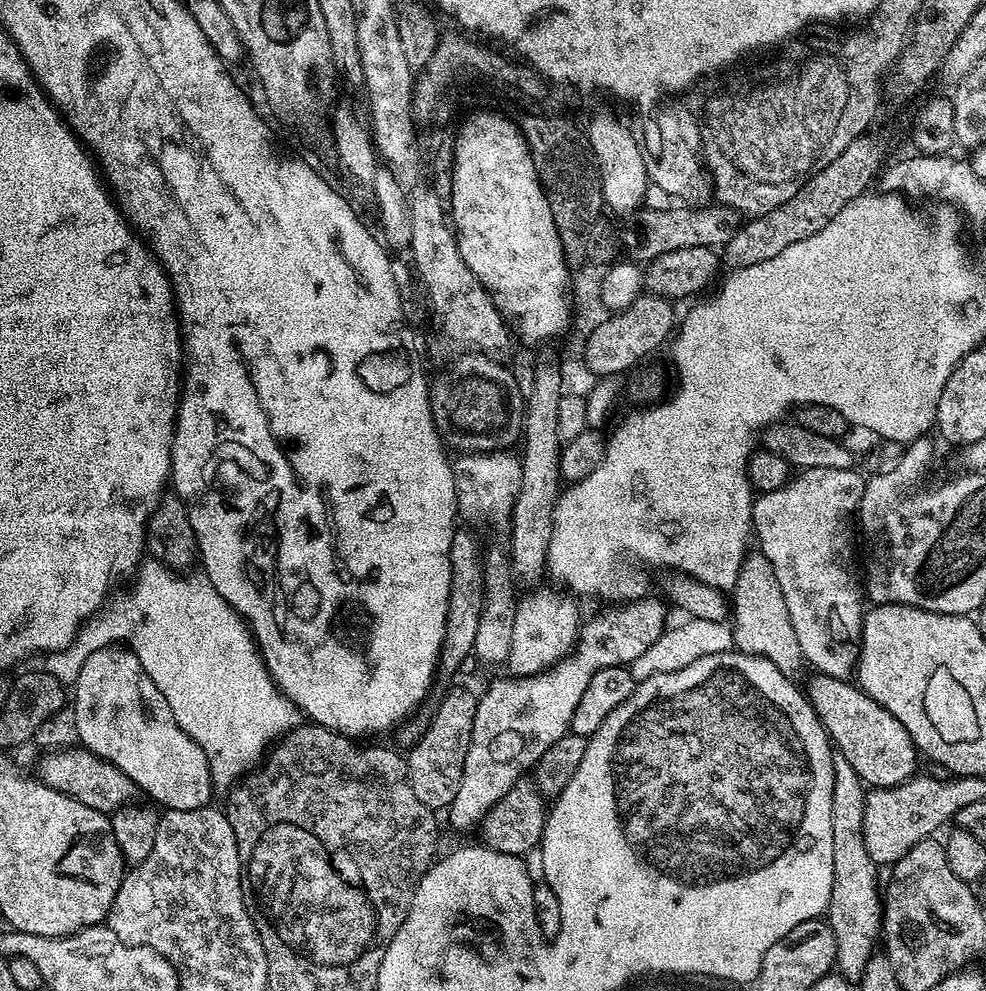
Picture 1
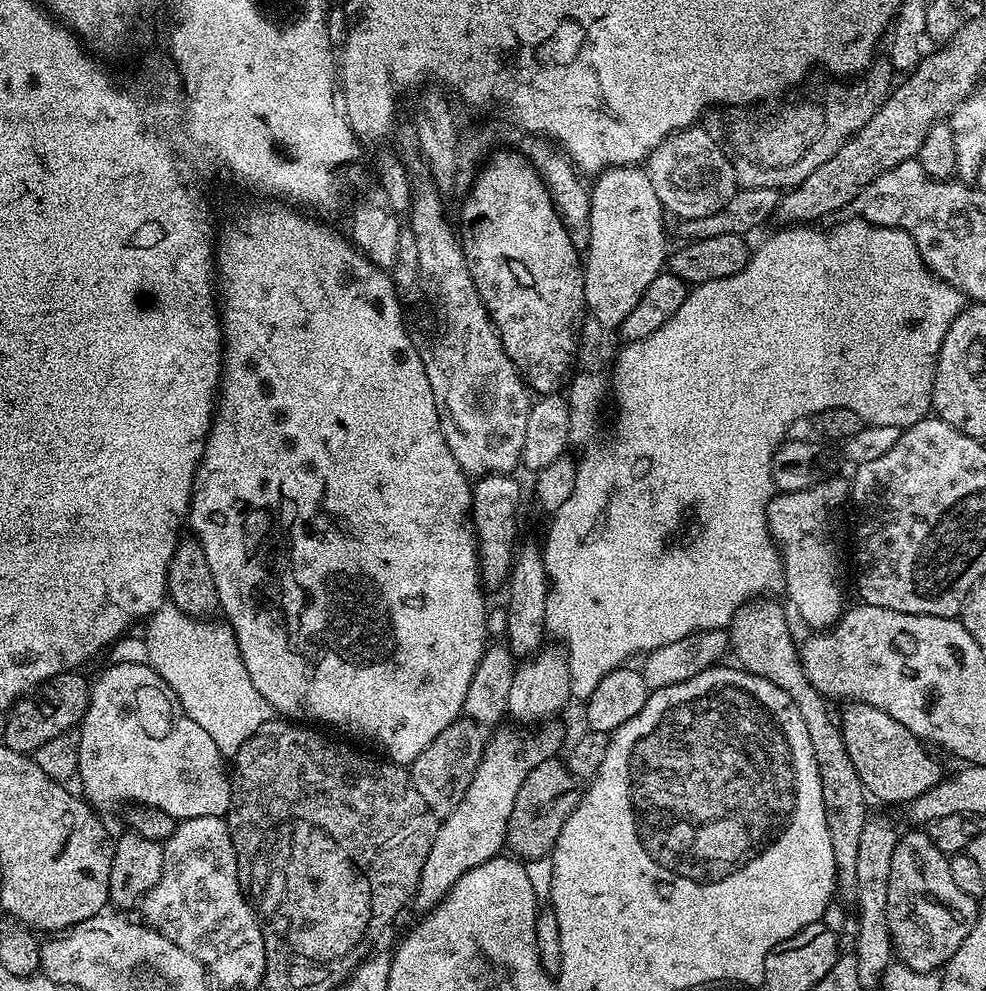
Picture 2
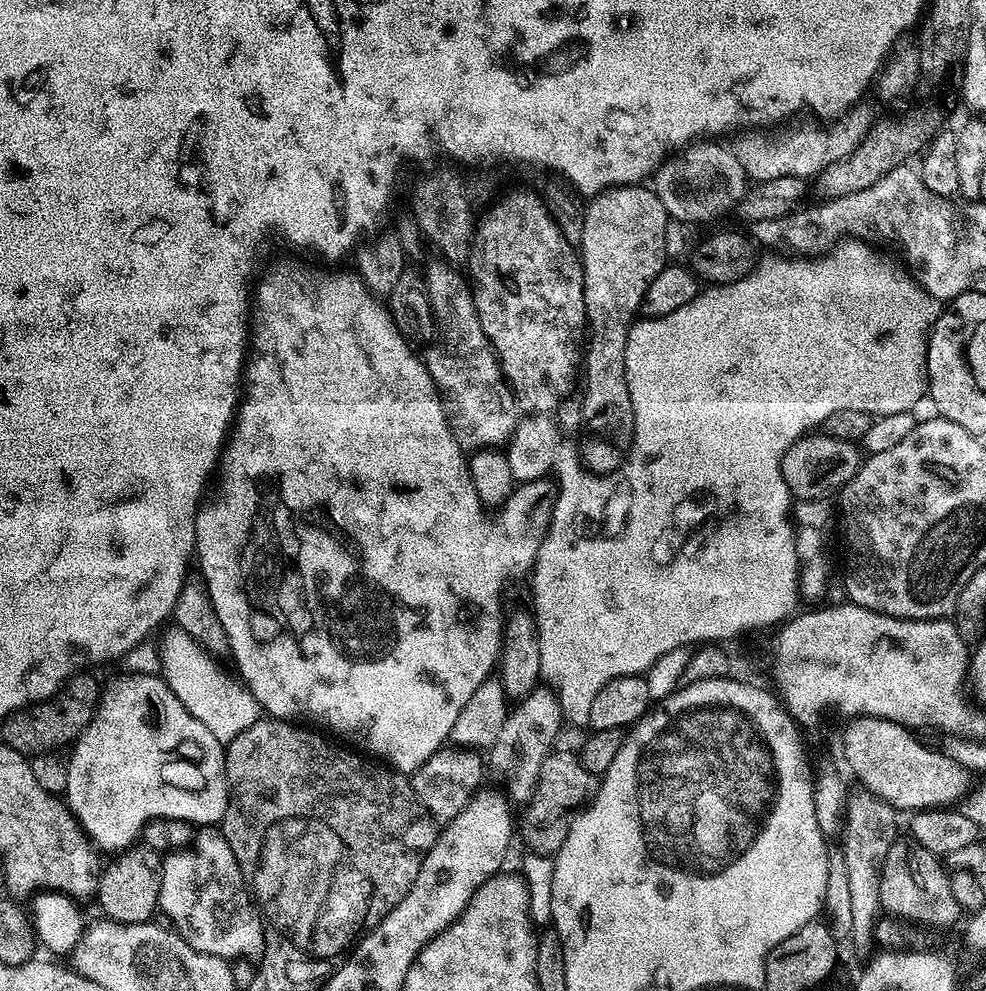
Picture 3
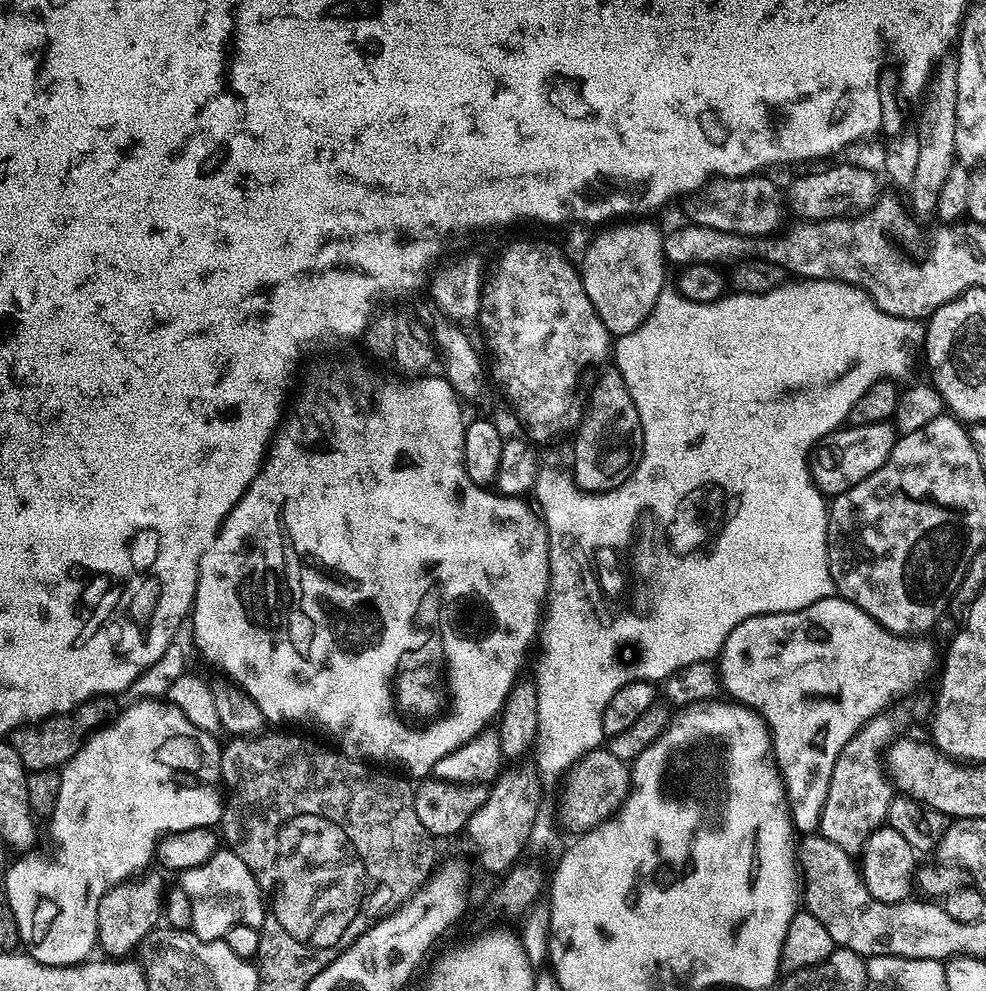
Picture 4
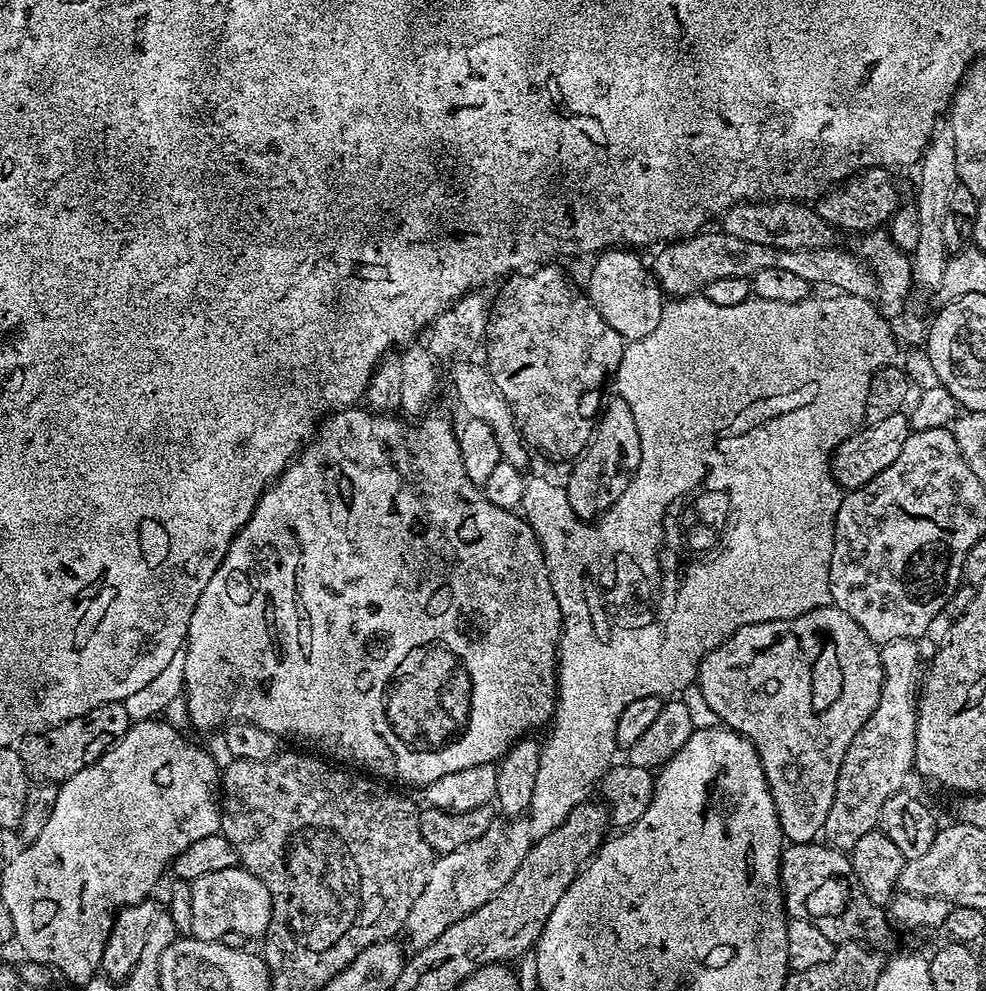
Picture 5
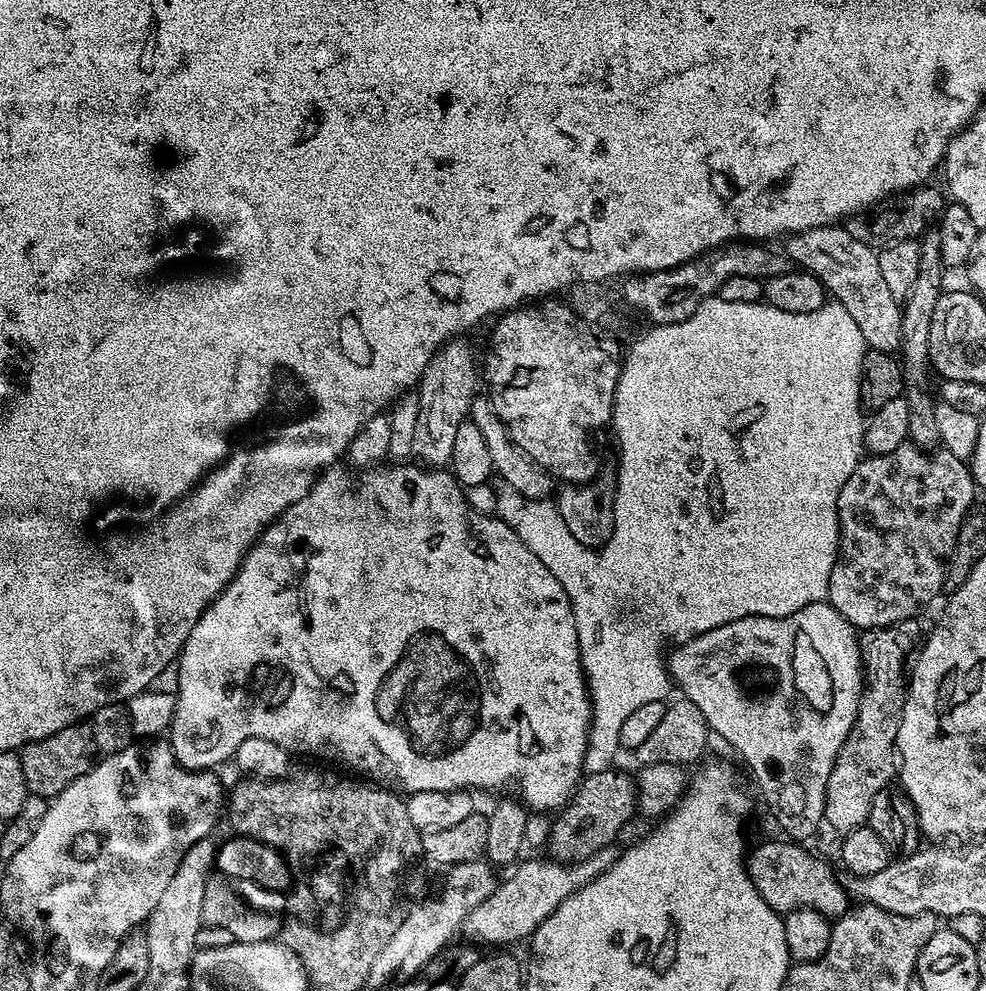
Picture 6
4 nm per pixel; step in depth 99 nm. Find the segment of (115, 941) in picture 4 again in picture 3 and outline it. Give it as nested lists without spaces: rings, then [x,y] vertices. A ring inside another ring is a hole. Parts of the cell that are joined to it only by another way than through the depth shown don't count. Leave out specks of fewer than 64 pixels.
[[[133,846],[125,849],[114,864],[100,873],[100,884],[94,893],[94,900],[100,903],[105,917],[118,924],[146,924],[157,915],[162,890],[164,862],[161,853],[153,848]]]

